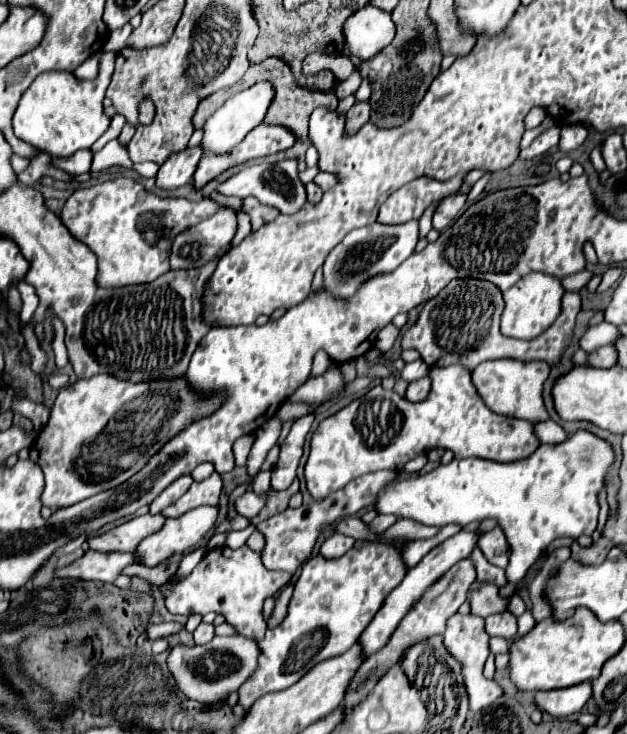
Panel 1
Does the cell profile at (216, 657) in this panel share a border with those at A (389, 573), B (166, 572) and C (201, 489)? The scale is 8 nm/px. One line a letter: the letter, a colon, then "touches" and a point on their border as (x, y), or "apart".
A: touches (255, 669)
B: apart
C: apart

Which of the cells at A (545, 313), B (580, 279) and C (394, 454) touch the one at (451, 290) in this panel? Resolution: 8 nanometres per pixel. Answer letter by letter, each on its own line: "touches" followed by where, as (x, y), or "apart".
A: touches (520, 338)
B: touches (573, 291)
C: touches (452, 363)

